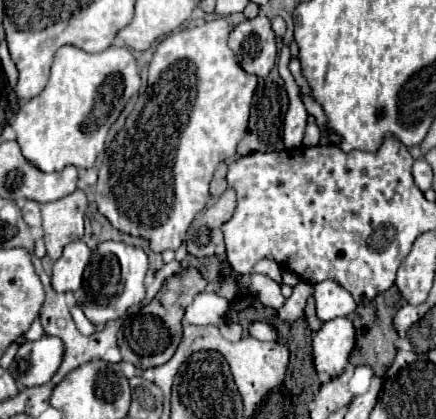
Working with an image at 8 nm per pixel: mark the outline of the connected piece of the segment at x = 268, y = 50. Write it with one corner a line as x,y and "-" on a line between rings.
256,16
234,26
228,38
230,50
234,50
238,64
244,72
258,78
266,78
276,60
276,38
266,16

